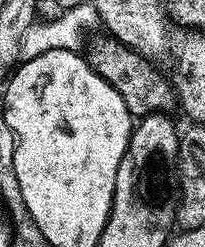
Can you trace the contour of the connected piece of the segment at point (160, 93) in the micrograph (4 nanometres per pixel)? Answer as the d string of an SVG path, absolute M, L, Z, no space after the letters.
M110 35L102 36L94 36L88 42L87 60L90 67L104 81L111 83L111 87L115 87L115 91L119 91L119 99L123 99L123 103L127 103L129 116L140 119L149 117L153 113L165 113L169 111L169 108L174 108L175 94L172 85L169 84L168 76L155 71L155 66L151 62L118 42L116 38Z

